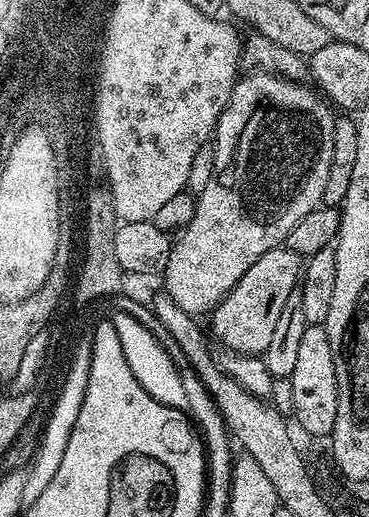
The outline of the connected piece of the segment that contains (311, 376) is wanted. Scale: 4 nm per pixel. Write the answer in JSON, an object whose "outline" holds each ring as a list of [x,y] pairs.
{"outline":[[[309,324],[305,334],[301,334],[297,362],[293,365],[293,374],[289,378],[291,384],[291,412],[295,420],[311,436],[330,437],[333,422],[337,422],[337,370],[333,370],[333,346],[329,346],[329,334],[321,324]]]}

